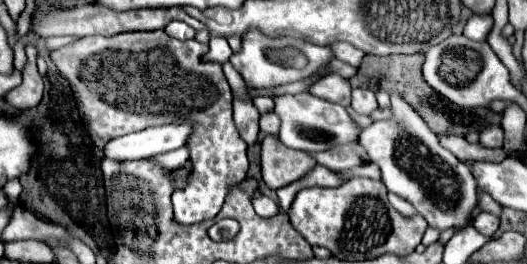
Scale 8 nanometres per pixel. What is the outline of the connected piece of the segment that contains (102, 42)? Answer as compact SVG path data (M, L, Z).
M131 31L113 37L103 37L103 35L81 37L49 53L59 73L65 75L71 81L71 85L77 89L89 131L99 135L103 141L111 141L113 137L121 137L133 131L141 131L157 125L169 125L169 123L189 123L193 127L185 143L185 147L189 149L189 163L191 163L187 187L181 191L173 191L175 219L185 225L213 219L221 211L231 187L239 185L247 177L247 169L249 169L247 143L241 141L233 123L231 89L225 81L221 65L207 61L205 57L207 51L209 45L201 45L195 39L177 41L165 35L165 31Z

